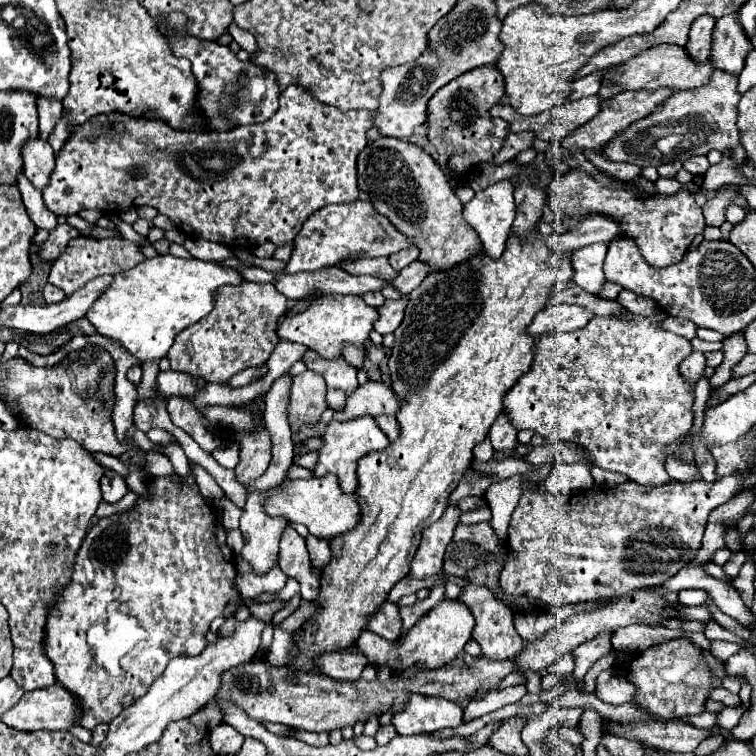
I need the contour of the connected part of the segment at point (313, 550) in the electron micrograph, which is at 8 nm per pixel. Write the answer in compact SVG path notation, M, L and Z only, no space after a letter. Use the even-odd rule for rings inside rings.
M309 536L307 538L307 550L311 556L311 564L313 566L327 566L331 562L331 548L329 548L329 540L323 538L315 538Z

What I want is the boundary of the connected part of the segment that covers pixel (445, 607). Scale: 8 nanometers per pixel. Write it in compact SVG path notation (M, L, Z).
M443 598L433 610L429 610L411 630L409 634L403 638L403 640L397 640L397 642L389 642L381 636L377 636L375 632L371 630L365 630L361 632L359 640L357 640L357 646L371 658L377 662L377 666L383 666L383 664L389 664L393 670L397 668L399 672L407 670L409 666L413 664L419 664L427 670L437 670L441 668L443 664L455 660L457 656L463 654L463 648L465 644L471 640L471 634L473 634L473 626L475 626L475 620L473 620L473 614L469 612L469 608L461 602L461 600L449 600L449 598Z

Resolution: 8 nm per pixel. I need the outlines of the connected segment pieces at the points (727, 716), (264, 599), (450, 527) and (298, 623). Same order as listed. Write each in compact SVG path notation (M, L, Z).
M742 704L738 708L731 708L725 706L722 711L717 713L717 726L723 729L730 730L735 727L743 715L745 709L749 708L749 704Z
M288 578L285 587L281 589L279 592L275 592L273 594L271 593L261 594L261 596L254 598L254 600L259 603L270 603L276 600L288 601L293 596L300 595L299 591L300 588L298 581L294 578Z
M449 508L435 524L425 528L419 550L409 566L409 578L429 578L443 570L443 554L457 526L457 516L459 510Z
M303 600L303 602L299 604L299 608L297 608L289 618L285 618L285 620L281 622L281 628L285 628L285 630L299 630L319 608L321 608L321 606L317 606L315 602Z

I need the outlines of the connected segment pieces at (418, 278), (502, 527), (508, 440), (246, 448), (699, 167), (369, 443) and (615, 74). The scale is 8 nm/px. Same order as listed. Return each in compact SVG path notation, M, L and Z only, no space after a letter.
M415 260L413 264L409 264L407 268L403 268L403 270L399 272L399 276L393 280L393 286L395 286L401 294L409 294L411 290L415 290L415 288L431 274L429 268L431 268L431 266L429 266L427 262Z
M511 476L507 480L501 480L501 484L491 484L485 492L485 498L489 500L489 508L493 512L491 526L495 528L499 538L507 538L509 520L517 506L519 496L521 496L517 492L517 484L513 484L513 480L521 480L521 476Z
M501 412L497 416L495 424L491 426L489 438L491 438L493 448L499 450L499 452L509 452L509 448L515 448L515 444L517 444L517 428L509 420L507 412Z
M261 432L261 436L241 436L241 460L235 468L237 482L247 490L251 482L255 482L259 476L265 474L269 462L271 462L271 440L269 432Z
M693 156L691 160L683 162L683 168L687 172L691 172L693 176L703 176L707 172L707 168L709 168L709 162L707 162L705 156Z
M359 416L359 418L343 420L343 422L333 420L333 424L327 426L327 432L323 434L323 440L325 440L325 446L319 452L319 462L313 470L313 474L315 476L325 476L325 474L333 472L339 478L339 484L347 492L357 490L357 460L361 460L369 452L381 452L381 450L389 448L389 444L391 444L387 434L383 434L383 430L377 426L373 416Z
M659 44L657 48L649 48L649 50L641 52L639 56L635 56L633 60L613 68L609 74L605 74L603 82L619 84L619 86L623 86L623 90L655 90L661 86L677 88L677 90L693 90L693 88L709 84L713 70L715 70L715 66L711 60L705 60L705 62L693 60L685 46Z

